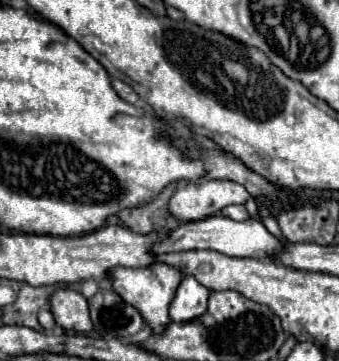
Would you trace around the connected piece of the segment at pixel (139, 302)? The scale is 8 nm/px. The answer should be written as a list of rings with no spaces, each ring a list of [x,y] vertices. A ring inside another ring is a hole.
[[[155,261],[147,267],[137,267],[137,269],[129,269],[129,267],[113,267],[109,271],[109,281],[111,281],[111,289],[129,305],[133,305],[143,319],[149,323],[149,327],[155,329],[163,329],[163,325],[167,325],[169,317],[167,317],[167,305],[171,303],[171,297],[175,295],[175,285],[179,285],[179,281],[183,279],[183,273],[179,271],[179,267],[167,265],[163,261]]]

